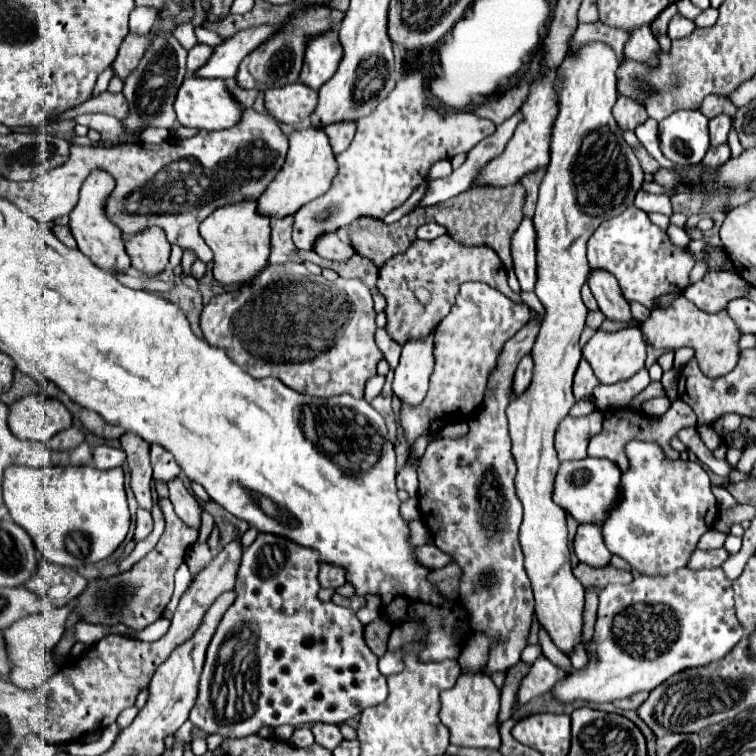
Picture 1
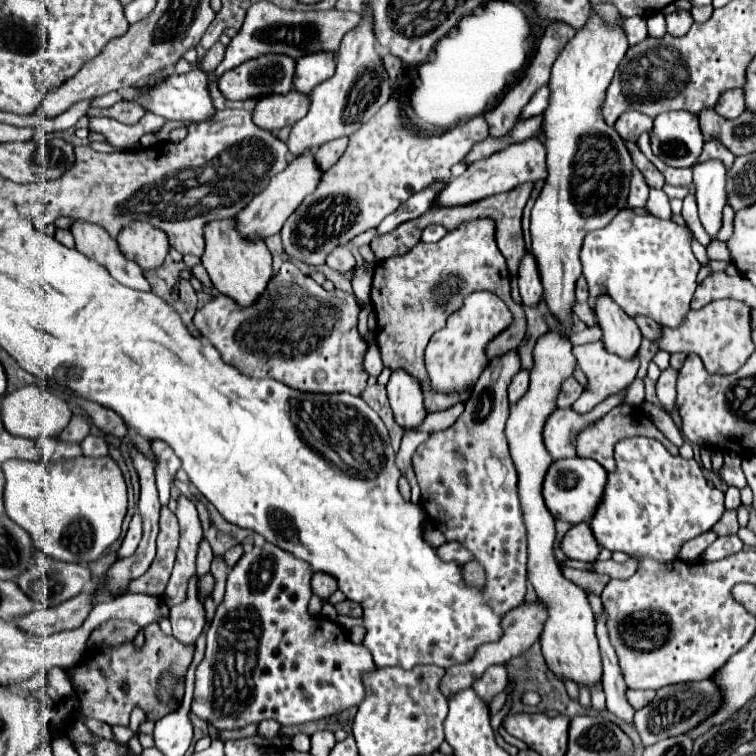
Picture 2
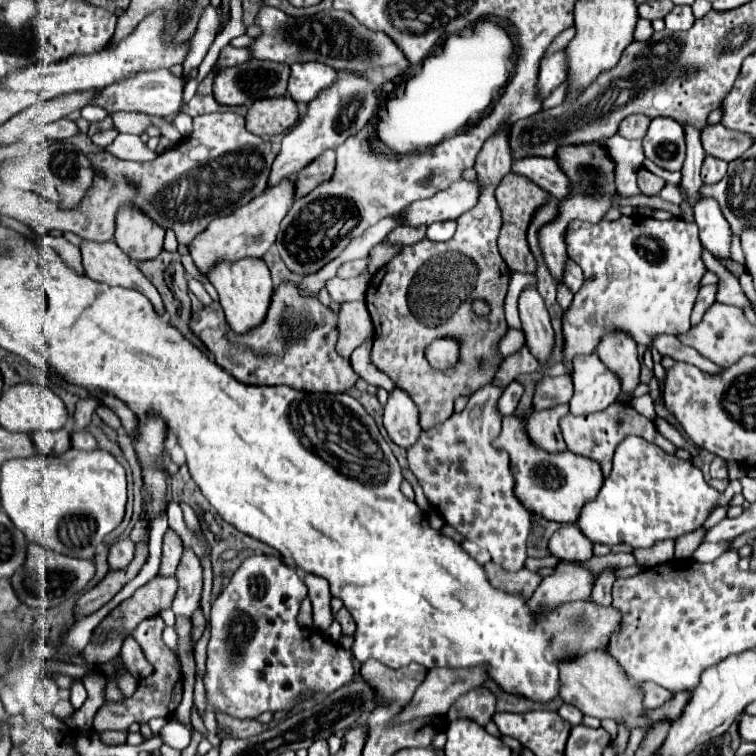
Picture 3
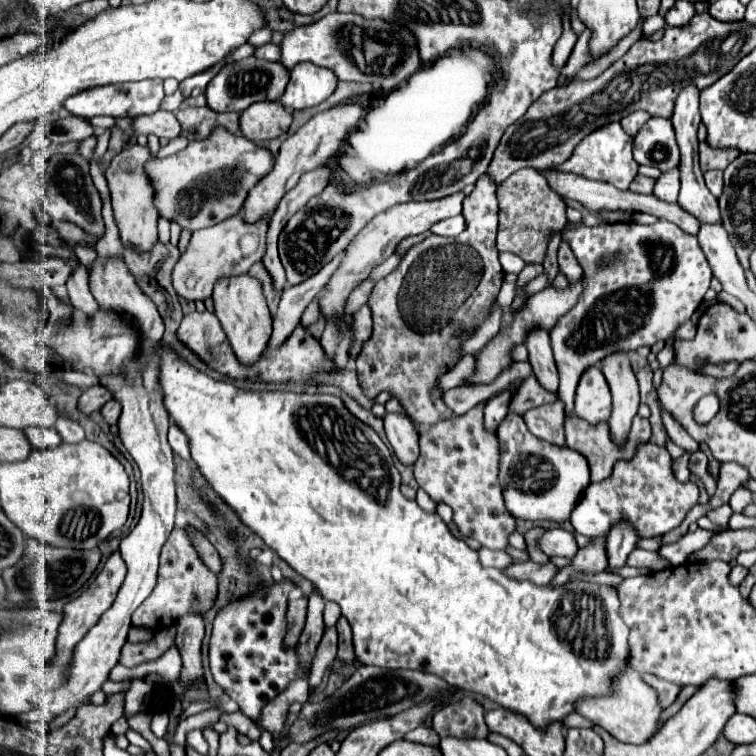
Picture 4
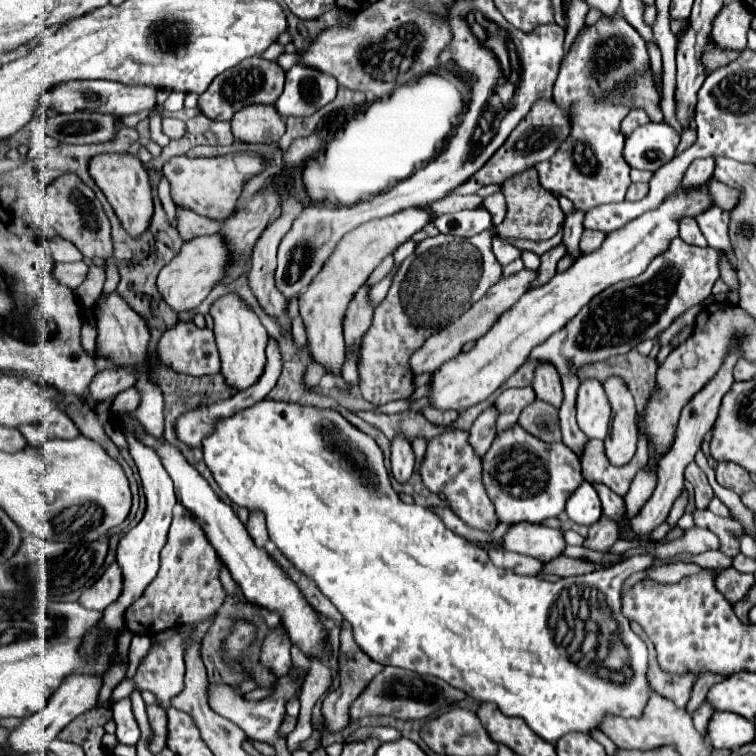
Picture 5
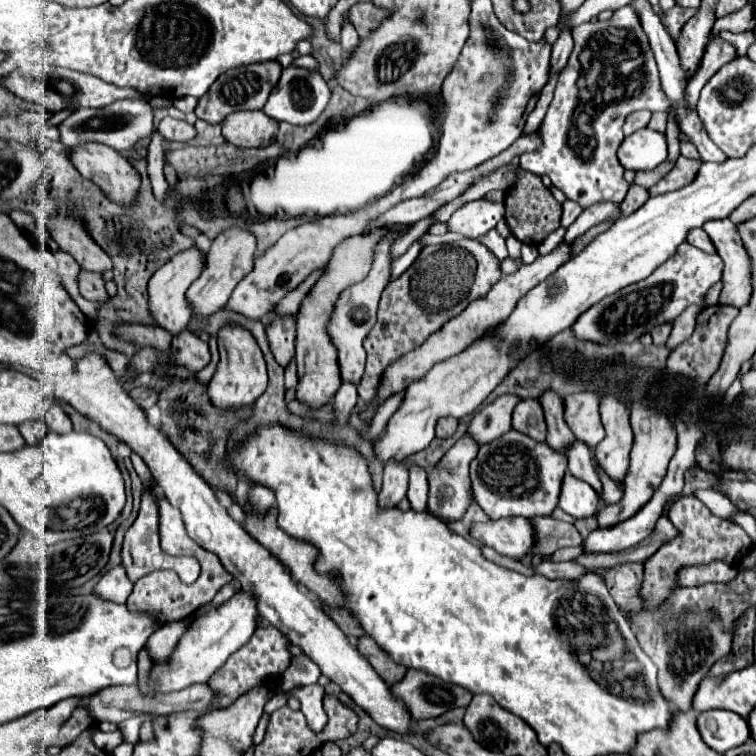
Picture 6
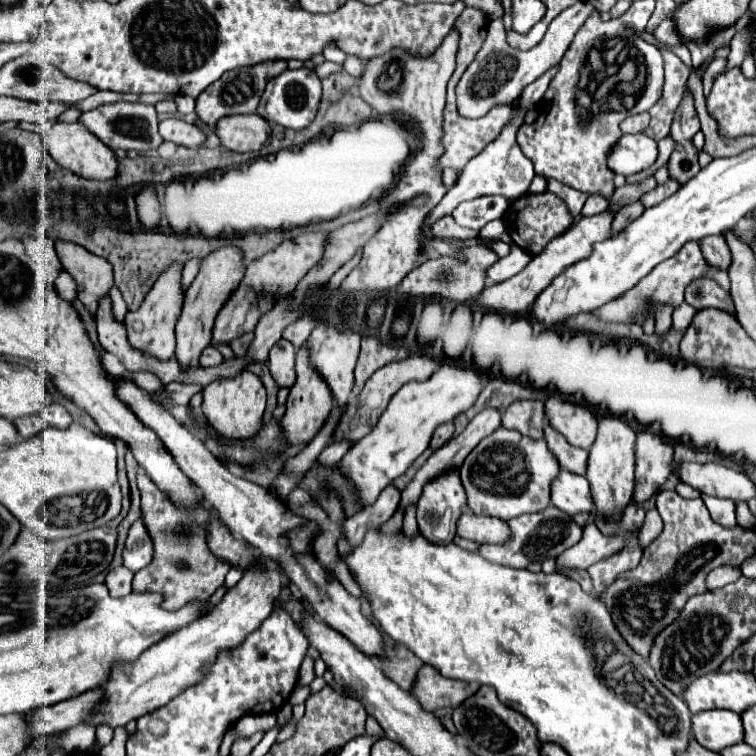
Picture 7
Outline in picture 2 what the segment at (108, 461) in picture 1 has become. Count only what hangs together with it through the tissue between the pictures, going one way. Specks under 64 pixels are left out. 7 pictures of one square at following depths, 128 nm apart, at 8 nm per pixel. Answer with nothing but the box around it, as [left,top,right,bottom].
[82,436,108,458]

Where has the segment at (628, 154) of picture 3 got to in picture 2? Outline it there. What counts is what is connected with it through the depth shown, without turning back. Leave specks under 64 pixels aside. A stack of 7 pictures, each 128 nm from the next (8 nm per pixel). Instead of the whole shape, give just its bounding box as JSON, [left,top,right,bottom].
[628,168,648,208]

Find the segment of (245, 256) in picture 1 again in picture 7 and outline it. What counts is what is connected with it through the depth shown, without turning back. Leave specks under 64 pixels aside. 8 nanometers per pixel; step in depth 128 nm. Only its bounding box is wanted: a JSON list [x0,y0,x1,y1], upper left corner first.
[202,370,266,438]

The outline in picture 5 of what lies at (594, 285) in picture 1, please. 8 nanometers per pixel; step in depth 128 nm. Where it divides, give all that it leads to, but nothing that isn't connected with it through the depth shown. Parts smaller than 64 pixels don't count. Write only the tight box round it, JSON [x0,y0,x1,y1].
[604,376,638,466]

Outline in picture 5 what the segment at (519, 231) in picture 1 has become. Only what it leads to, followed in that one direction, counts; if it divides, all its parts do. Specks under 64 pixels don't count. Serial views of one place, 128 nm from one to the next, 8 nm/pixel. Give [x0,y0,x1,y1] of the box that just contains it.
[532,360,564,408]

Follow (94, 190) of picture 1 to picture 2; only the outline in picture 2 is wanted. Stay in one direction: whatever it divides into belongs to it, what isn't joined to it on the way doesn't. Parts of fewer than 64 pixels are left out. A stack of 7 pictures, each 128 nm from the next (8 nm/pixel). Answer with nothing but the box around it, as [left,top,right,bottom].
[70,220,150,290]

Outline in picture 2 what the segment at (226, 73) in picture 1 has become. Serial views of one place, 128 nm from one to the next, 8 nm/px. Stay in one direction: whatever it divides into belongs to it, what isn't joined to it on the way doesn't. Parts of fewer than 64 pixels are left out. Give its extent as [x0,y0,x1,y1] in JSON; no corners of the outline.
[214,2,360,78]

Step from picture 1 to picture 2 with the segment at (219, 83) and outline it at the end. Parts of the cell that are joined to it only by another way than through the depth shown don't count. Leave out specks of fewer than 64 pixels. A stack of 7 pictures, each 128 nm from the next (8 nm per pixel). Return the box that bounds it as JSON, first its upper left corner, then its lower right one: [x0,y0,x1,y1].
[134,70,216,124]

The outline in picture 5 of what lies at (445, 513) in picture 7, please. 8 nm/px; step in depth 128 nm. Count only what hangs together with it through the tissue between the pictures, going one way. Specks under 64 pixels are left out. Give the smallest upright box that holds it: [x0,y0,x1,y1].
[470,408,496,456]

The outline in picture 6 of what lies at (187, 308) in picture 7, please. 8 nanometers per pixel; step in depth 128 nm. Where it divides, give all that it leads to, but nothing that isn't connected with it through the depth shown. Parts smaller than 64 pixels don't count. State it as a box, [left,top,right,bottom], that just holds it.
[186,226,256,318]

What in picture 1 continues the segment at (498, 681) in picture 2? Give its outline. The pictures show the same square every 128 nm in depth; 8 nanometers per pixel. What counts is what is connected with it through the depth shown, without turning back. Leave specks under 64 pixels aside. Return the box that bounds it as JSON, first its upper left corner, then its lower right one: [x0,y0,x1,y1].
[418,318,540,674]

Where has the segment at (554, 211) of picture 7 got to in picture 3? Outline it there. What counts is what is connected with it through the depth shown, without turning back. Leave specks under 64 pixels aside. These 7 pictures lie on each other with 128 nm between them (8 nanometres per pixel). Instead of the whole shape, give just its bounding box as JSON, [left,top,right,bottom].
[496,174,548,274]

